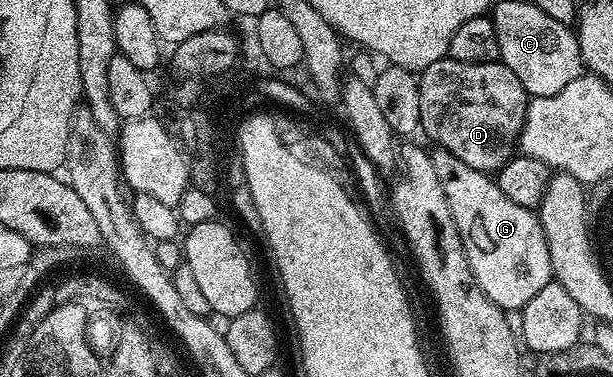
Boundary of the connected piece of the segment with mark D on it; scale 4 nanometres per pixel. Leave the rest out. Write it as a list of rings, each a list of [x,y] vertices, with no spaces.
[[[448,56],[435,60],[420,71],[420,129],[440,149],[451,152],[463,164],[476,170],[496,172],[514,157],[525,123],[530,95],[525,93],[519,76],[501,61],[467,64]]]

